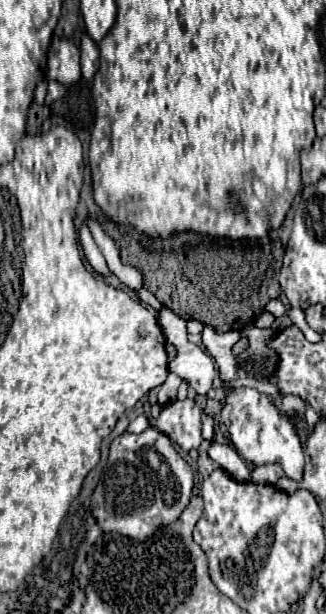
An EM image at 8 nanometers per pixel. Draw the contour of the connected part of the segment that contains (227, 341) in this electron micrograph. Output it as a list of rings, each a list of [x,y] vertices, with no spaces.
[[[204,327],[202,331],[202,343],[208,351],[208,355],[218,363],[220,369],[220,377],[226,385],[226,391],[230,391],[228,381],[236,379],[236,363],[234,363],[234,355],[232,355],[232,345],[240,339],[238,331],[228,331],[228,333],[216,333],[212,327]]]

